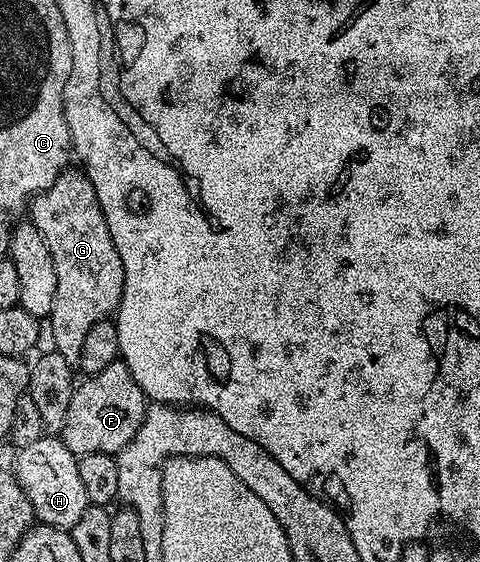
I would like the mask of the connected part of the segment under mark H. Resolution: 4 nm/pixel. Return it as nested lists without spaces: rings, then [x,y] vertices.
[[[43,436],[36,444],[21,447],[16,472],[20,488],[24,496],[28,496],[34,517],[41,525],[70,528],[84,516],[88,503],[80,480],[78,458],[63,444],[61,437]]]

